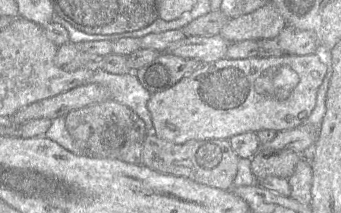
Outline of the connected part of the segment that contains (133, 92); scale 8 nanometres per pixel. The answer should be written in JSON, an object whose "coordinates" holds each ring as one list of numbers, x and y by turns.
{"coordinates":[[97,70,89,83,98,83,109,88,113,100,128,106,144,121,147,135,154,134,151,113,147,108,152,94,142,86,135,73,117,75]]}

